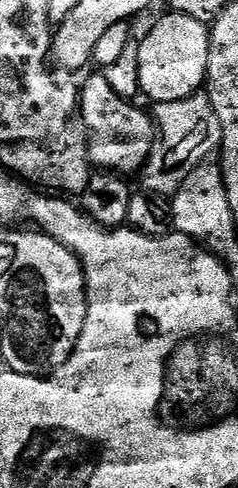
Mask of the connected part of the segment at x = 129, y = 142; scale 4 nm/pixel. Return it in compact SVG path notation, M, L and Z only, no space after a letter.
M104 75L90 77L80 85L80 121L86 124L86 133L90 136L88 141L88 156L91 166L102 171L109 171L119 175L137 174L150 158L156 140L156 125L151 114L134 106L133 100L116 95L112 87L108 87L108 79Z

